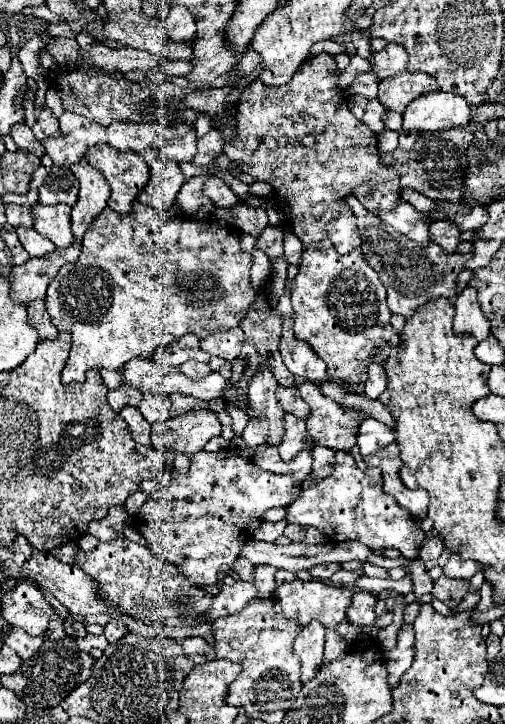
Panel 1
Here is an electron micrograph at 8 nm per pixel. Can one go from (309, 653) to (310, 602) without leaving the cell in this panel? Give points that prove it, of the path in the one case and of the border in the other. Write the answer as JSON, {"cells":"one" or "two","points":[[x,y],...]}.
{"cells":"two","points":[[302,627],[306,626],[307,624],[310,624],[312,621],[318,620],[319,622],[321,622],[321,624],[323,624],[323,626],[326,629]]}

